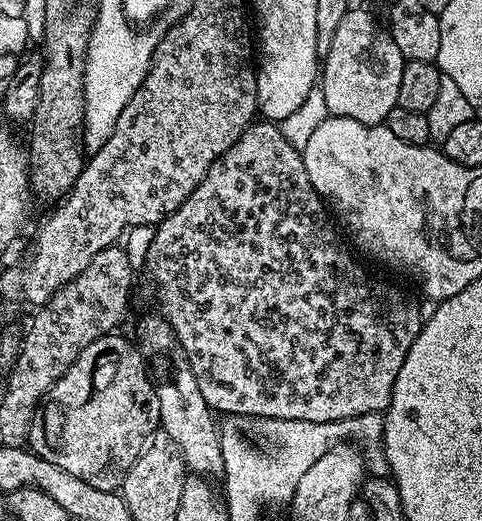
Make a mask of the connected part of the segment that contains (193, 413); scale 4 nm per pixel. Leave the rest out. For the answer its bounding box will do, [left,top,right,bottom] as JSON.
[157,350,223,478]

